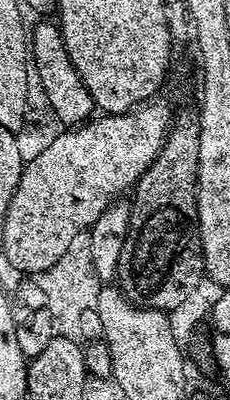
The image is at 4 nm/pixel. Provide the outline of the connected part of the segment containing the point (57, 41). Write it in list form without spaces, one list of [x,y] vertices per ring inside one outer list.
[[[42,18],[28,36],[28,50],[32,55],[32,72],[37,76],[40,86],[46,95],[46,103],[49,111],[54,111],[54,116],[58,120],[63,120],[66,126],[82,126],[86,121],[95,115],[96,109],[92,94],[88,94],[88,86],[84,86],[84,82],[80,78],[80,74],[76,74],[76,66],[72,66],[72,58],[68,58],[68,50],[64,46],[64,38],[62,37],[61,27],[53,19]]]

